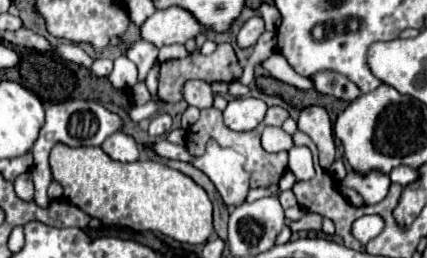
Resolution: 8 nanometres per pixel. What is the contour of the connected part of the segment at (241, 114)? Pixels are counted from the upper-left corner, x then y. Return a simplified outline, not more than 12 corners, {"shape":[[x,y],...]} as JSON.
{"shape":[[234,98],[224,124],[236,132],[254,130],[266,116],[258,98]]}

